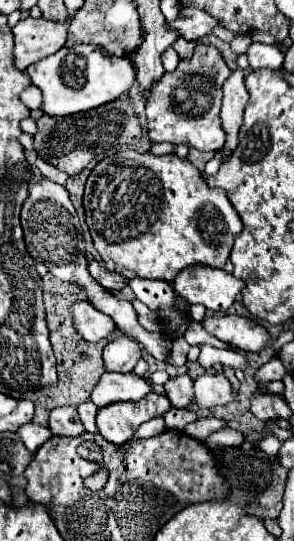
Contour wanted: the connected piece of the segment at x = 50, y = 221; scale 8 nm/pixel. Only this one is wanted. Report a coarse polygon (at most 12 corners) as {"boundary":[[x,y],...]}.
{"boundary":[[32,176],[26,248],[78,286],[126,336],[164,360],[172,340],[90,276],[82,226],[64,186]]}

